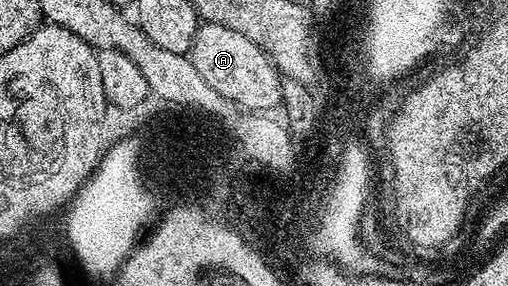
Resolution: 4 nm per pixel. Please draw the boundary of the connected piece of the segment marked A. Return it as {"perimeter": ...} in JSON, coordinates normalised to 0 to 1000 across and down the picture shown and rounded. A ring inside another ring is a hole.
{"perimeter":[[[400,77],[384,119],[372,199],[380,238],[388,238],[396,266],[404,266],[415,304],[427,308],[435,336],[467,360],[480,385],[533,392],[557,343],[557,308],[549,294],[553,266],[526,185],[506,168],[498,140],[474,126],[470,105],[443,98],[435,84]]]}

